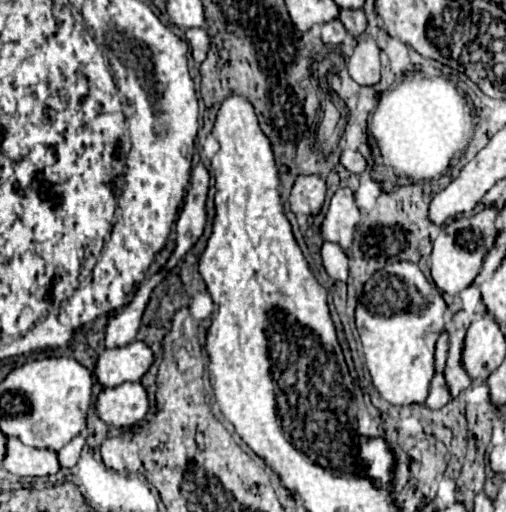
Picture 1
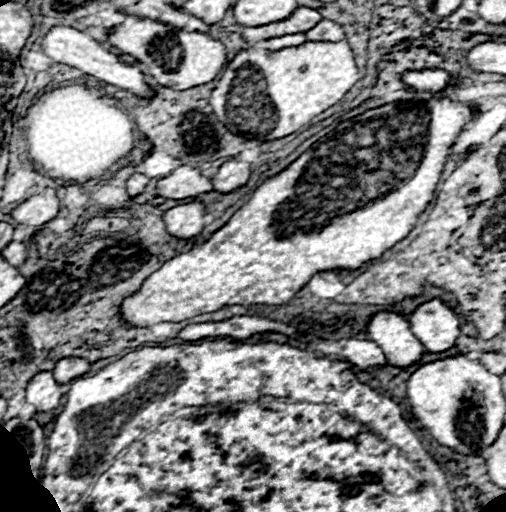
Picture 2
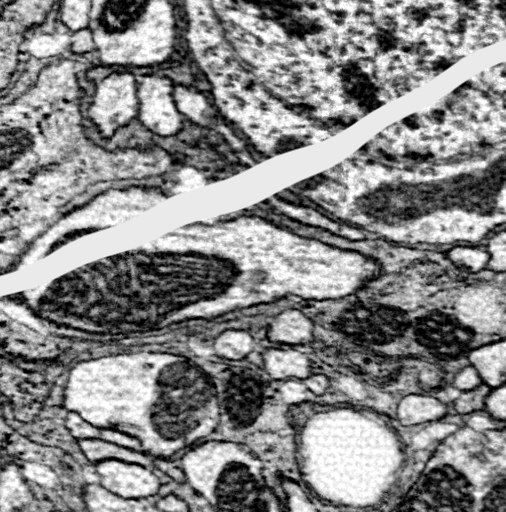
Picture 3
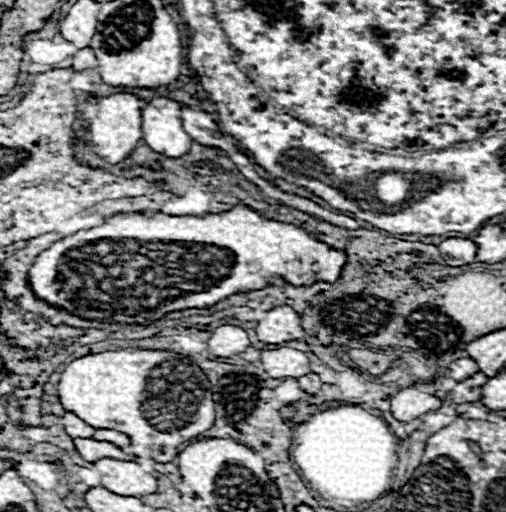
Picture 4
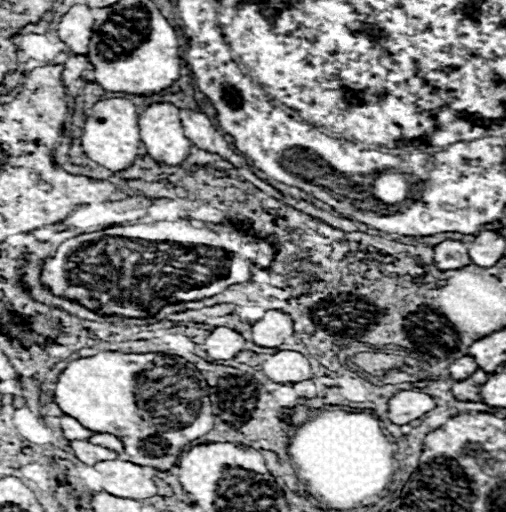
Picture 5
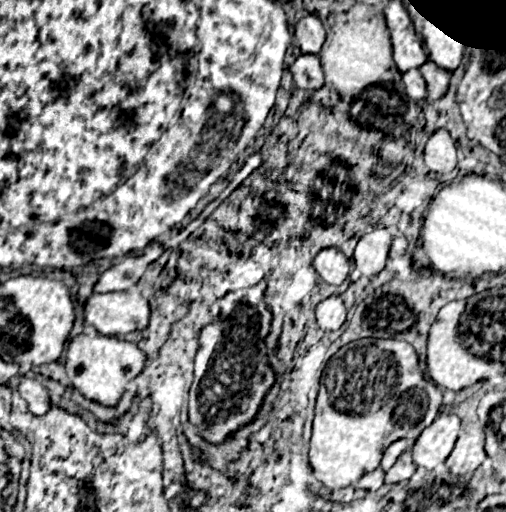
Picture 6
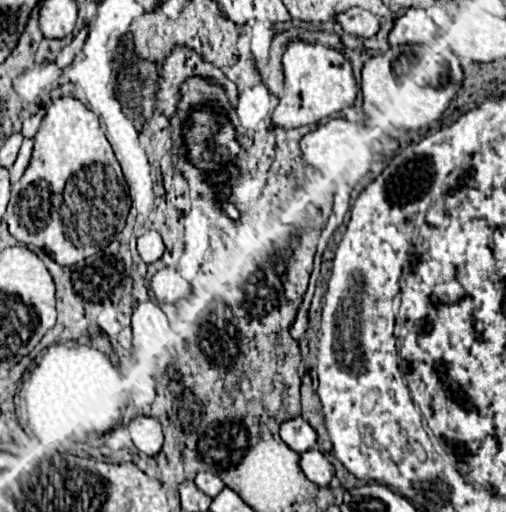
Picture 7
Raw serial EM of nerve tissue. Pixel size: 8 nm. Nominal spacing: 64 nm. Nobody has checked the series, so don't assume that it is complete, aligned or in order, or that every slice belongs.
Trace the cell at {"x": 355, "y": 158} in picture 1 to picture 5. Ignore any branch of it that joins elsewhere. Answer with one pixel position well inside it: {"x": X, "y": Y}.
{"x": 305, "y": 389}

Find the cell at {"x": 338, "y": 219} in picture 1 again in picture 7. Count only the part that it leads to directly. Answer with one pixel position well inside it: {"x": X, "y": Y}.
{"x": 148, "y": 324}

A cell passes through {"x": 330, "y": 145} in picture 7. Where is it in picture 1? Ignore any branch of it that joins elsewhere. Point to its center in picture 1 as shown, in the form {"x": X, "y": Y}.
{"x": 117, "y": 365}

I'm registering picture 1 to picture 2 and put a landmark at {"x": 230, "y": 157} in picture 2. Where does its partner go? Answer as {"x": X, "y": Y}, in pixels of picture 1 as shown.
{"x": 354, "y": 266}

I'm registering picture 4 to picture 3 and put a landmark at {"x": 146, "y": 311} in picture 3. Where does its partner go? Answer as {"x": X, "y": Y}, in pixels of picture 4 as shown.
{"x": 143, "y": 305}

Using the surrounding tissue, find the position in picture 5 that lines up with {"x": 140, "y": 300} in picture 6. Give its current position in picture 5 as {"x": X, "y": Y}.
{"x": 181, "y": 159}

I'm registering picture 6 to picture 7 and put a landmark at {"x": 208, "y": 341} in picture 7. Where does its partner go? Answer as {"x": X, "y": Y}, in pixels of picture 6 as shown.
{"x": 340, "y": 203}

